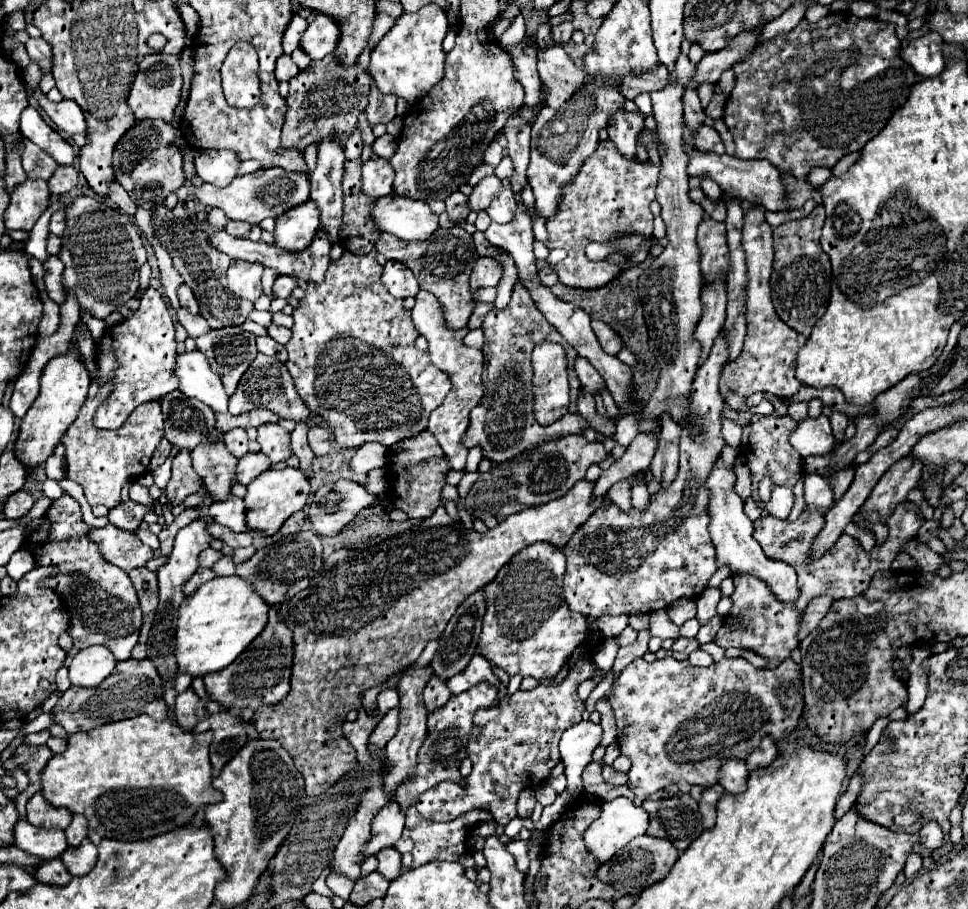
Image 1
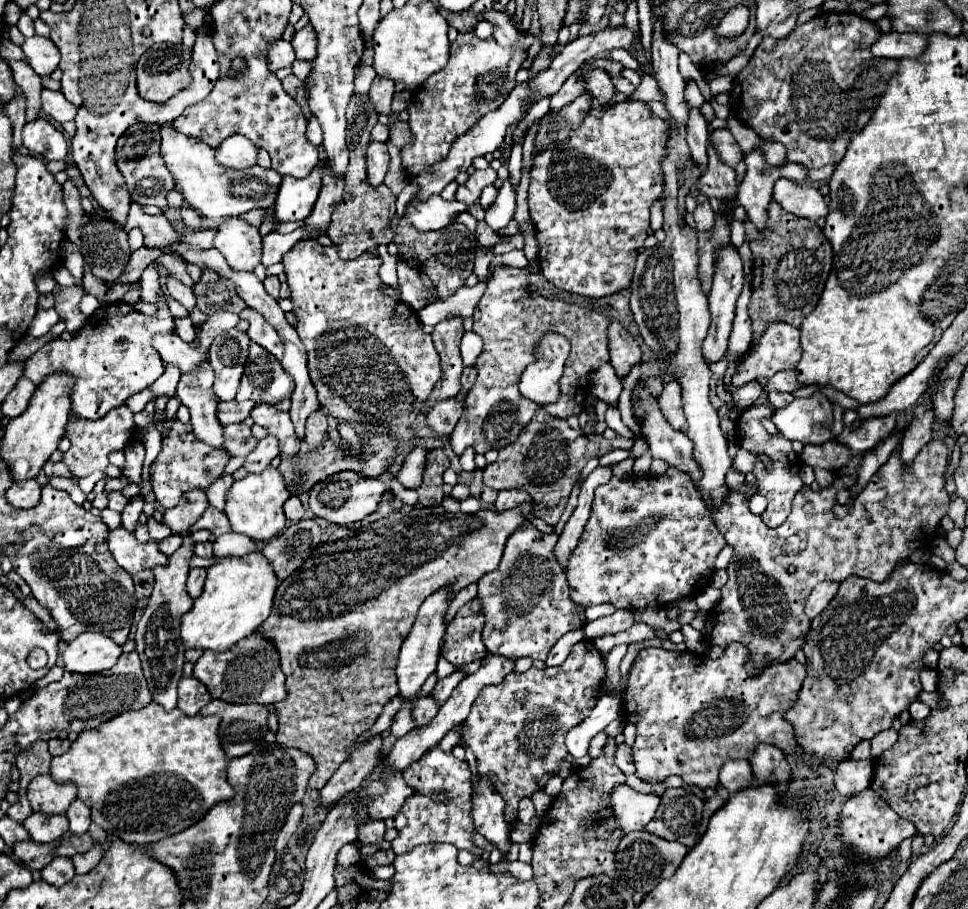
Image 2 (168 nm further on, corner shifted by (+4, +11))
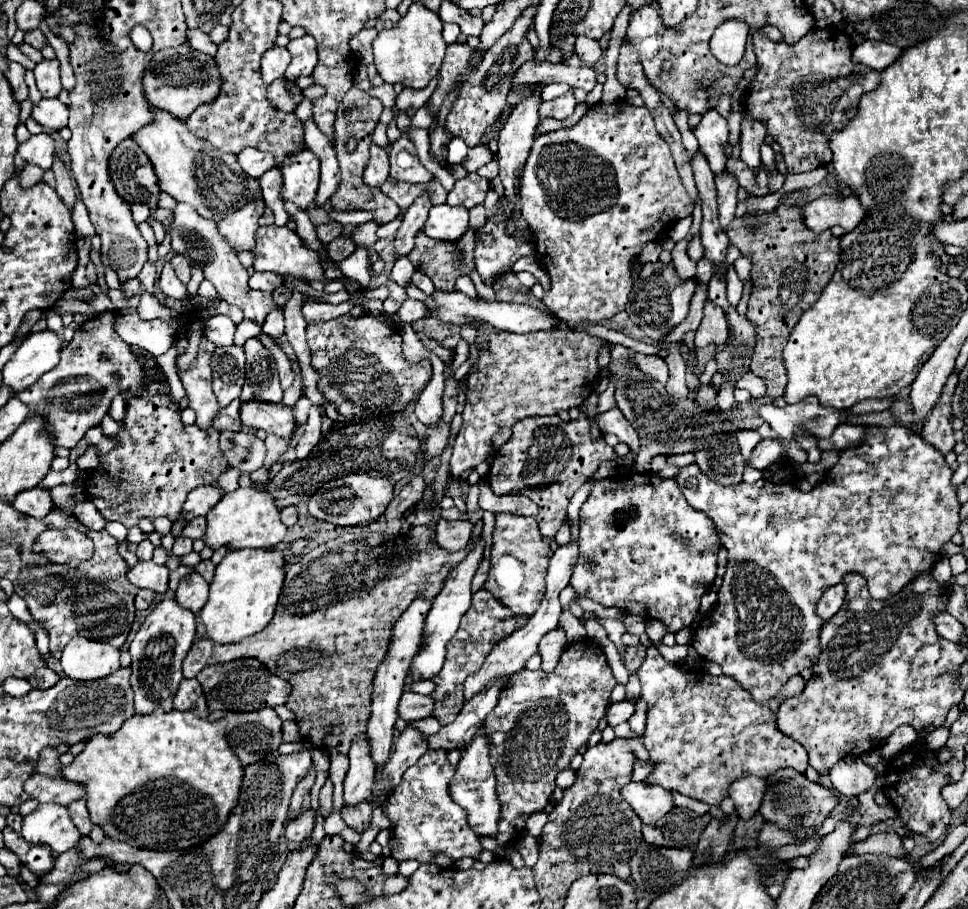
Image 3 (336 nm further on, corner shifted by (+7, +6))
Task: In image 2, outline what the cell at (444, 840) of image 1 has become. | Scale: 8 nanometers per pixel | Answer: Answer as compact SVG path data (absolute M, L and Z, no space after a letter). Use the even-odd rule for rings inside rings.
M454 727L436 747L432 747L422 759L414 761L406 771L402 771L404 781L408 787L414 789L418 803L404 803L400 813L394 817L394 827L398 831L398 837L392 841L392 851L396 855L402 855L406 851L412 851L416 845L422 843L450 843L456 849L468 849L472 855L482 855L484 849L476 847L472 841L472 771L466 761L458 761L452 755L452 749L458 745L460 739L460 727ZM434 793L444 793L444 801L432 801Z

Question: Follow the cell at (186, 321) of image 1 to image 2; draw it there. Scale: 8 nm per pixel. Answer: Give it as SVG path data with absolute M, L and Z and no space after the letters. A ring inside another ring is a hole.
M168 275L166 287L168 287L168 295L172 295L176 301L180 301L188 311L194 309L194 305L196 305L196 295L194 295L192 287L186 287L182 281L174 279L172 275Z

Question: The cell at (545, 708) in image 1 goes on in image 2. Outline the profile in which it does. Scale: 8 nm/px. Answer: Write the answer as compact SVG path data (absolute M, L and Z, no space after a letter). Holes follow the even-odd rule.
M580 641L570 649L562 665L544 669L530 667L524 673L512 671L500 685L480 691L468 719L462 723L462 735L478 757L478 773L490 775L506 801L506 823L518 819L518 803L522 797L532 797L556 775L568 755L564 735L590 715L604 677L602 655L592 641Z

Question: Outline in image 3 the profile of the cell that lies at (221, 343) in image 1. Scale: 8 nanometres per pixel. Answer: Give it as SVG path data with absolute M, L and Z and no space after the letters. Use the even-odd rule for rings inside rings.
M223 346L213 352L213 392L219 400L219 406L225 408L241 394L245 382L245 354L241 346Z

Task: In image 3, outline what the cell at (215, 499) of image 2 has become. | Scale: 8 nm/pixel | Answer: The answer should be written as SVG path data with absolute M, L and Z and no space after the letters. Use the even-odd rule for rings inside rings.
M231 468L231 470L227 470L225 474L219 476L219 480L215 482L215 486L219 490L223 490L223 492L235 492L239 488L237 480L239 480L239 472L235 468Z

